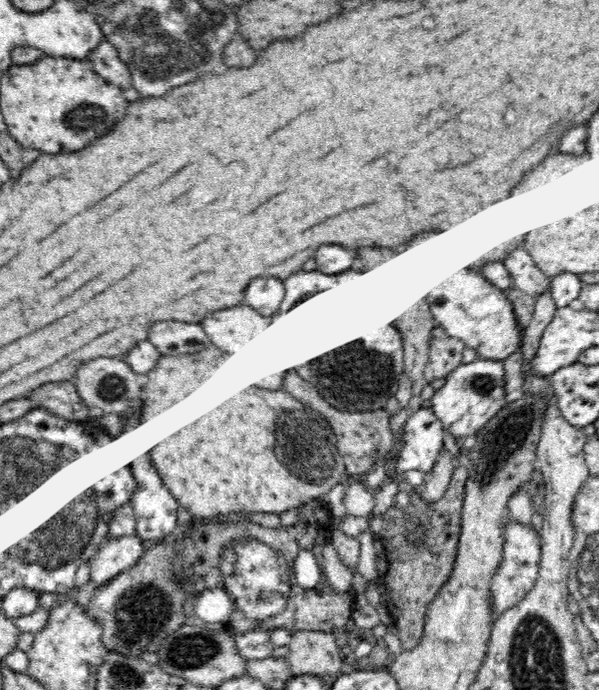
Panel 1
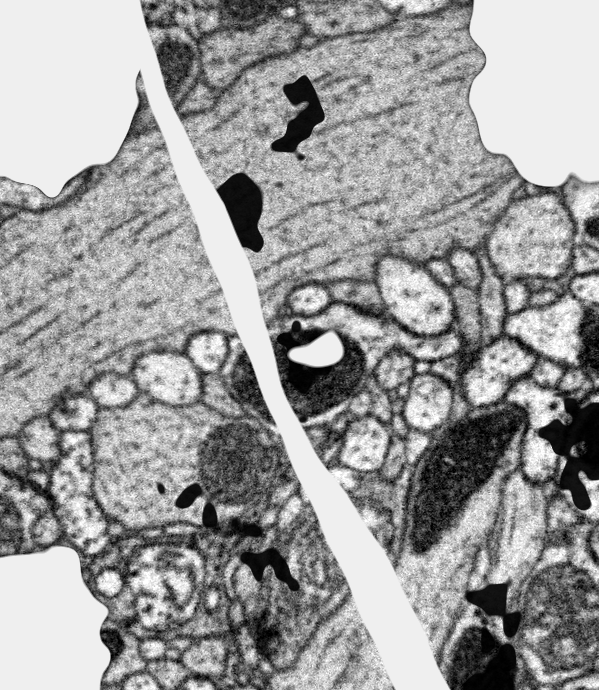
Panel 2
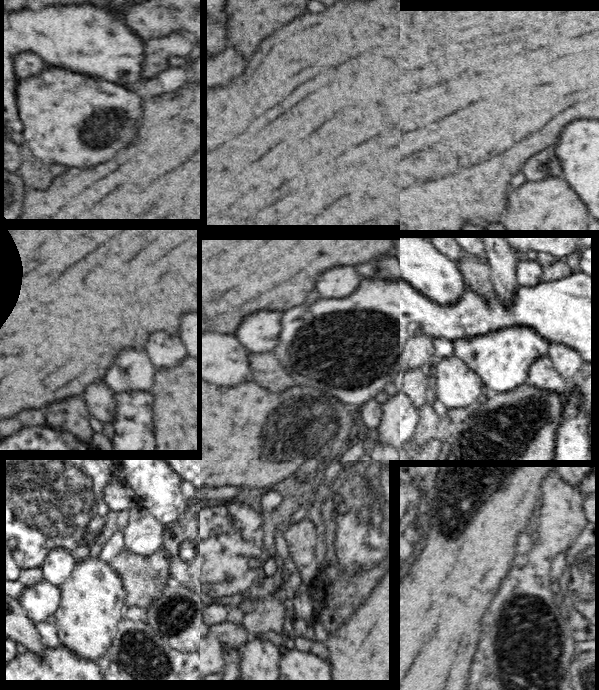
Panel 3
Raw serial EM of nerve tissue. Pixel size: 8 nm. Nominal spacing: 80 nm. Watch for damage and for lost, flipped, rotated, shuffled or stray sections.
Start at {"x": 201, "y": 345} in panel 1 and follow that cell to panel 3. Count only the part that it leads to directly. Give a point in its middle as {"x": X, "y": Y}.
{"x": 165, "y": 351}

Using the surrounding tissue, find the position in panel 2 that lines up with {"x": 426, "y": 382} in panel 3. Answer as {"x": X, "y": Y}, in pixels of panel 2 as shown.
{"x": 395, "y": 406}

